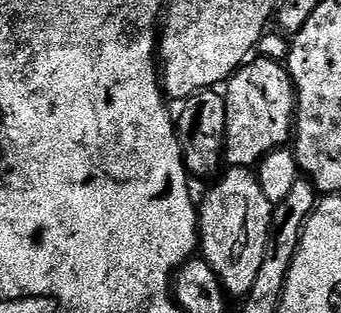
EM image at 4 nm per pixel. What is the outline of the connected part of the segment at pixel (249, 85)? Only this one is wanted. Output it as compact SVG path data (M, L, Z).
M262 57L243 64L225 84L227 101L227 167L254 168L270 151L280 150L292 138L295 126L295 87L280 61Z

